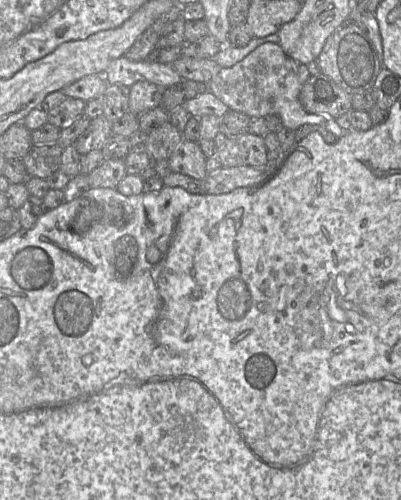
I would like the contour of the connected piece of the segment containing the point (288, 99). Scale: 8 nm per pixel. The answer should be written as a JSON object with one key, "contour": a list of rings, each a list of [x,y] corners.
{"contour":[[[265,42],[244,59],[231,67],[221,68],[208,83],[208,89],[230,110],[246,114],[250,118],[278,115],[285,128],[295,131],[305,124],[320,125],[338,139],[346,134],[336,120],[324,115],[308,113],[299,101],[302,86],[309,78],[307,66],[285,54],[278,43]]]}

